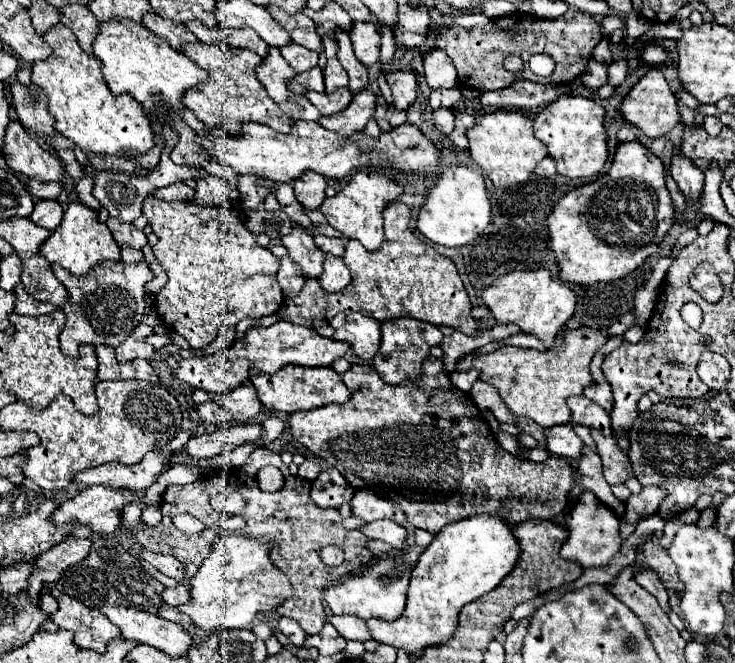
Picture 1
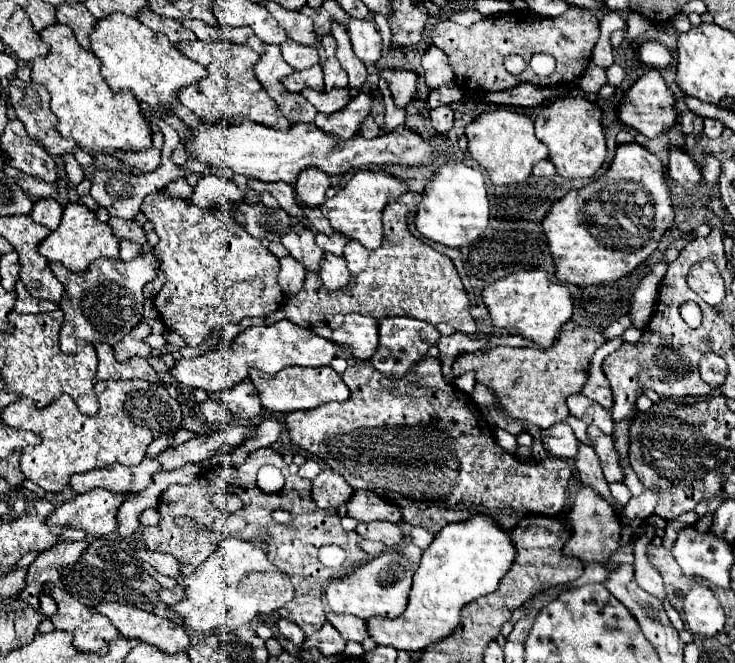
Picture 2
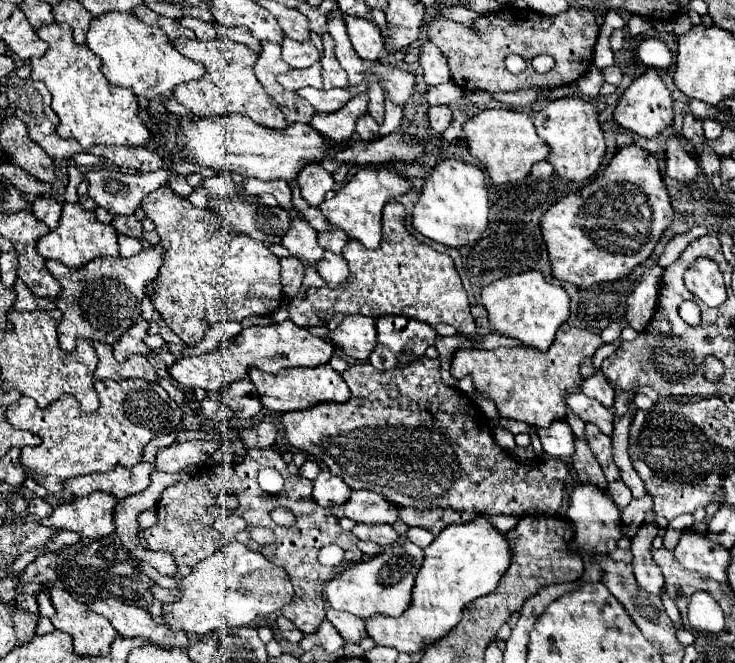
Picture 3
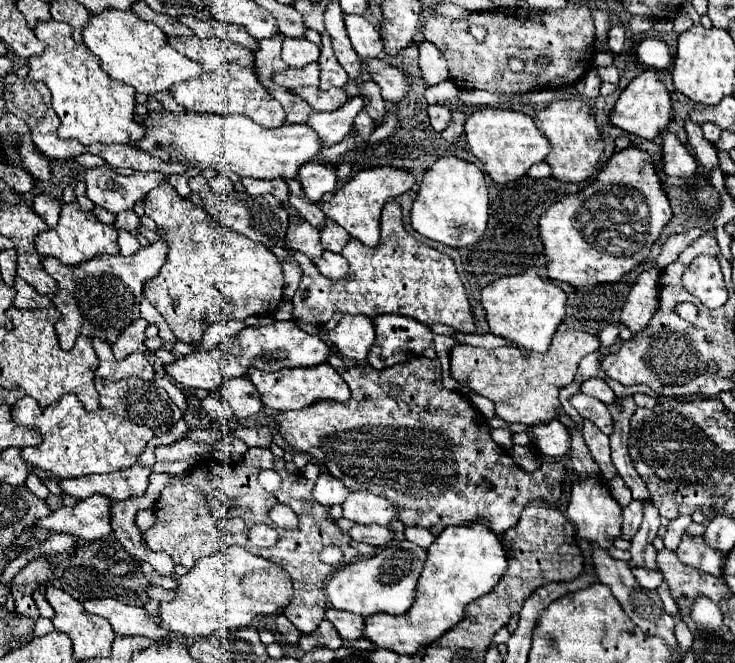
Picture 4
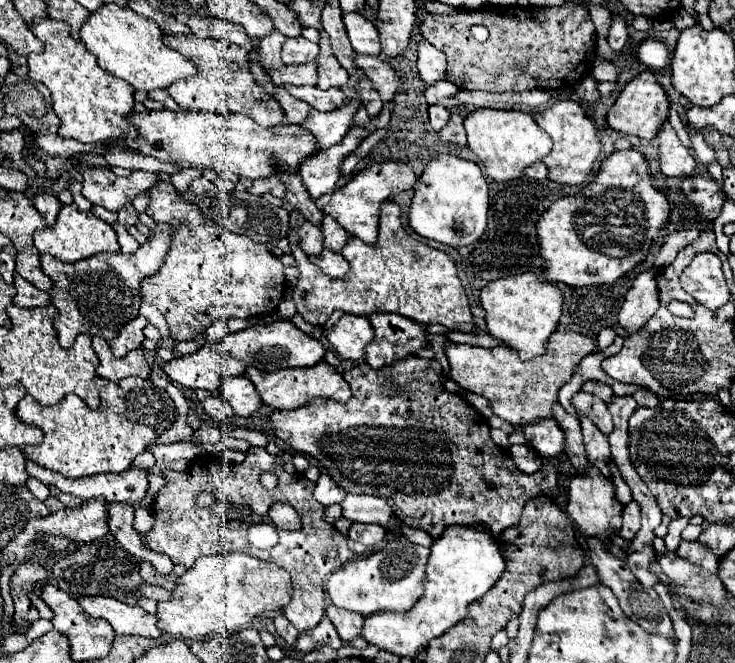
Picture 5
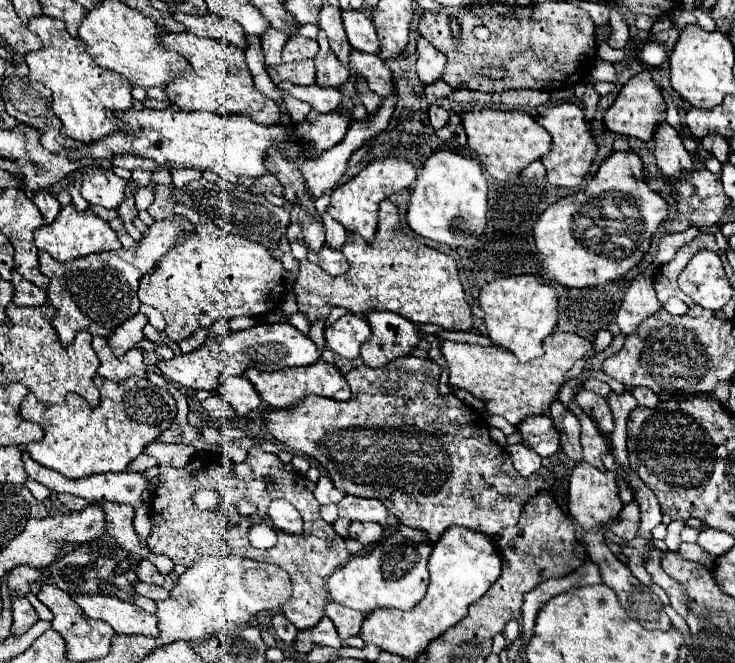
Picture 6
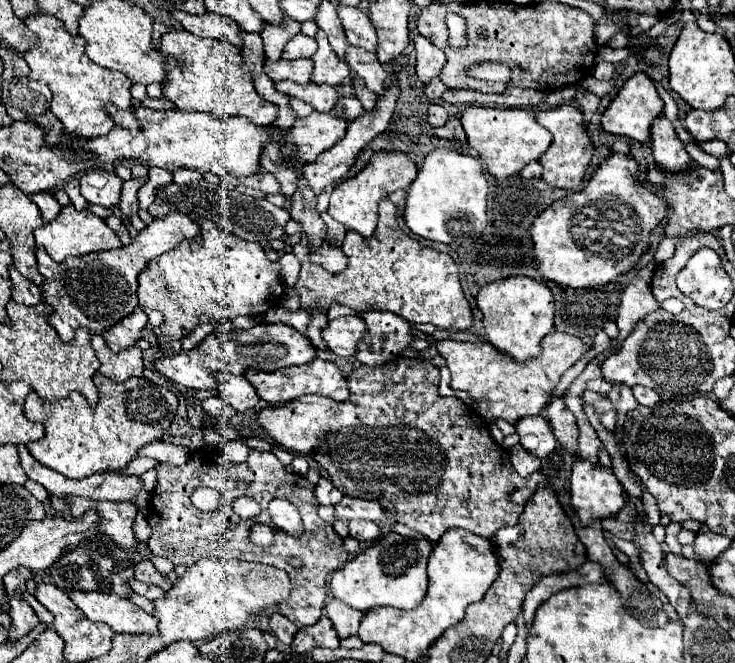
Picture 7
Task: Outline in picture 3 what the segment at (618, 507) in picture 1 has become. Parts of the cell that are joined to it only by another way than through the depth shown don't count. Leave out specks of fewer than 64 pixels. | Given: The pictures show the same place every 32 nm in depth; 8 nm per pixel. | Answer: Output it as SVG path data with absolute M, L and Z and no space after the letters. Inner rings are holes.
M574 438L574 454L572 454L572 466L578 472L580 482L596 482L596 486L604 488L608 492L608 482L604 480L600 464L594 460L592 450L588 444L580 438Z

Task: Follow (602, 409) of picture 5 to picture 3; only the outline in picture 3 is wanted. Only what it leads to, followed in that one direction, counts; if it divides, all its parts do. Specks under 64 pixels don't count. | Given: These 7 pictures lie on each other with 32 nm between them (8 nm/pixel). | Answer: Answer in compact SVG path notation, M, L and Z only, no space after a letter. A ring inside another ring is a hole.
M574 392L574 394L570 394L568 398L566 398L566 402L568 402L568 406L584 420L584 422L592 422L592 424L596 424L604 434L612 434L612 420L614 420L614 416L612 416L612 412L610 412L610 408L606 408L606 406L602 406L598 400L594 400L594 398L588 398L588 396L584 396L582 392Z

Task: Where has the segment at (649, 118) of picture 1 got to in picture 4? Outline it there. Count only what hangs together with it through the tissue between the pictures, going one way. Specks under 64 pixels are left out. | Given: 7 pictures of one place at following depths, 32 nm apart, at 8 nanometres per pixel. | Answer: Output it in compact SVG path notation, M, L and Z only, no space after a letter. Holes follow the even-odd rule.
M646 70L640 76L636 76L626 86L626 90L620 94L620 98L610 114L612 126L616 126L628 134L636 134L640 138L646 138L646 140L658 138L660 132L670 124L670 118L672 118L672 100L670 100L666 86L658 80L654 70Z

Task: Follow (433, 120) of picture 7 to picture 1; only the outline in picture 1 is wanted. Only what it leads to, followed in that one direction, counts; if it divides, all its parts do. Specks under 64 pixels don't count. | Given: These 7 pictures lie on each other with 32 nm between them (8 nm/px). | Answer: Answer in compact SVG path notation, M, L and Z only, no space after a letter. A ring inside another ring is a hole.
M440 108L440 110L434 110L432 116L434 116L434 126L436 126L438 132L444 132L444 134L452 132L452 128L454 128L454 110Z

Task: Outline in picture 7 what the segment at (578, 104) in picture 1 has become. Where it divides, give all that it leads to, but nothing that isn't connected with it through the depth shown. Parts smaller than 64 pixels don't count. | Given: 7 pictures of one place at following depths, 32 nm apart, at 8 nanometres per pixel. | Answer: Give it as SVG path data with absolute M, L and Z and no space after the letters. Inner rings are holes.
M562 104L558 108L540 110L536 114L536 120L552 134L550 148L544 152L544 156L538 158L538 162L542 166L542 180L546 184L550 184L552 188L564 188L564 190L578 188L582 184L588 162L594 154L594 146L592 146L592 142L586 134L586 128L584 128L584 116L578 112L578 108Z

